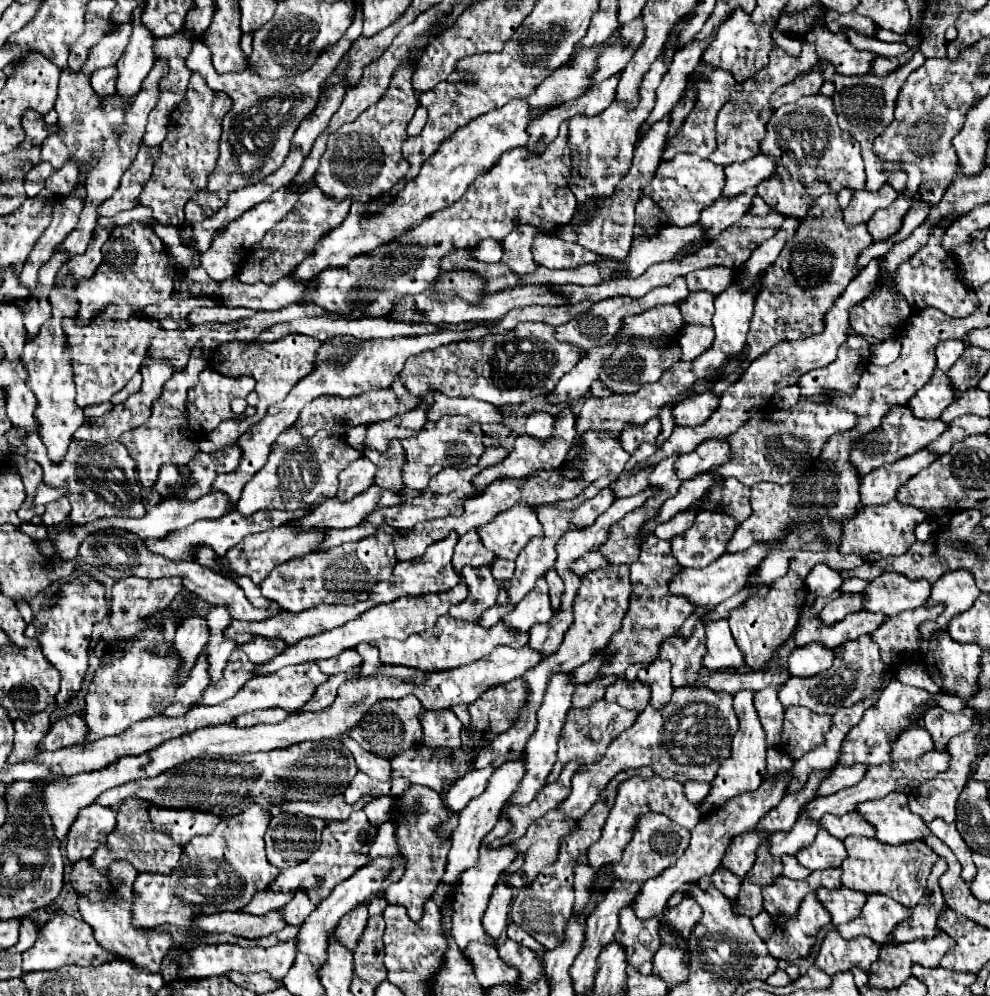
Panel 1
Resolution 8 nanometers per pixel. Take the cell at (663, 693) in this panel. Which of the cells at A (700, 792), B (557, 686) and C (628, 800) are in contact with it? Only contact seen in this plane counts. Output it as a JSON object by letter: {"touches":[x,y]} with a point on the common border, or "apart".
{"A":"apart","B":"apart","C":"apart"}

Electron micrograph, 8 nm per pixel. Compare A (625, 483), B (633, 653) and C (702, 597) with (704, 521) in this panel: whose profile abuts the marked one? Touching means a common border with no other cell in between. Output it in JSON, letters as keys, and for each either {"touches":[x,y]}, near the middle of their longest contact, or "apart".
{"A":"apart","B":{"touches":[674,556]},"C":{"touches":[705,566]}}

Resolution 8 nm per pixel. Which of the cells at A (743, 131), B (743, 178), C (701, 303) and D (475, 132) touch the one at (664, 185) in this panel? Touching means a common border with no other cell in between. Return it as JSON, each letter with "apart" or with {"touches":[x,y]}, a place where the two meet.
{"A":{"touches":[715,162]},"B":{"touches":[725,180]},"C":"apart","D":"apart"}

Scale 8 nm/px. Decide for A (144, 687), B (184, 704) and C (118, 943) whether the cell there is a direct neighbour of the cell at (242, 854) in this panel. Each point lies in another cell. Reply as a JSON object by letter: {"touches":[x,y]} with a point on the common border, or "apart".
{"A":"apart","B":"apart","C":{"touches":[132,906]}}

